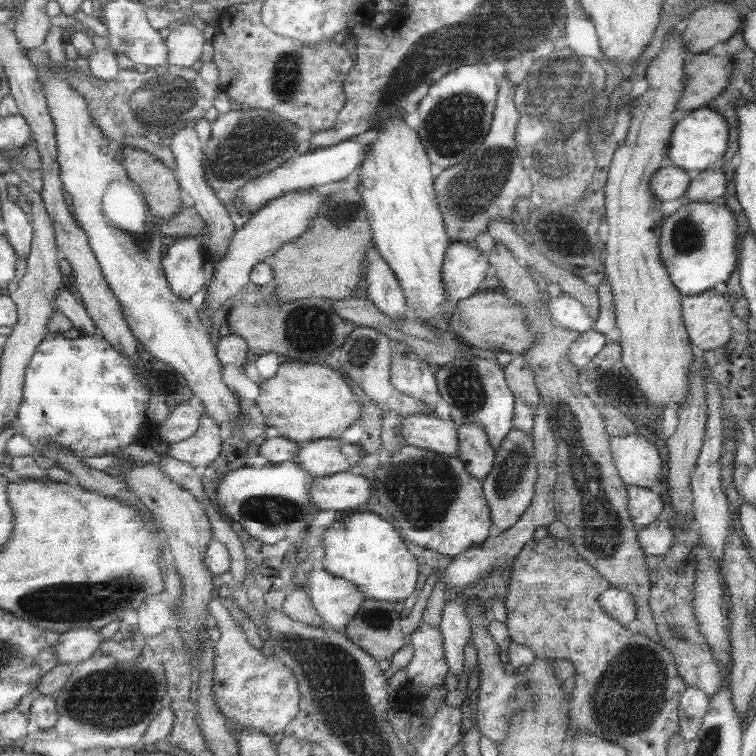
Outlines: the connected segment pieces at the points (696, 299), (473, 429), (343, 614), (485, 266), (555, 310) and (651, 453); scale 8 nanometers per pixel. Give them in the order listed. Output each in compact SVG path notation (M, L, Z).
M721 287L700 295L683 296L680 298L682 321L688 332L688 339L692 345L700 350L712 350L722 347L731 339L730 317L733 312L732 304L722 294Z
M461 424L457 429L458 454L465 469L483 482L492 470L495 450L481 424Z
M312 570L306 591L318 616L338 632L345 632L345 626L366 599L354 584L327 570Z
M450 243L446 249L442 275L444 275L444 289L446 289L446 306L450 309L466 298L470 298L480 290L489 272L488 254L482 254L478 247Z
M560 294L557 298L550 300L548 308L552 322L560 329L579 334L593 329L594 320L577 299Z
M644 435L611 437L609 447L617 473L626 485L648 489L660 482L662 459L654 442Z

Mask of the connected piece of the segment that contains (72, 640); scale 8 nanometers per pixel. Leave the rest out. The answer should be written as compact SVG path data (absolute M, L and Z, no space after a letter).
M79 628L62 633L57 646L61 664L80 664L92 658L104 641L100 629L95 628Z

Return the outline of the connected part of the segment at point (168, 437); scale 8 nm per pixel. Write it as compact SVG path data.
M196 402L184 403L170 412L168 419L160 424L161 440L174 444L183 440L188 440L194 436L201 427L202 413L201 407Z

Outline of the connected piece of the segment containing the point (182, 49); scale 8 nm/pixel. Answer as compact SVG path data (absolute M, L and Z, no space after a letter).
M184 22L175 26L167 38L170 65L192 69L194 64L202 61L207 42L204 31L191 23Z

